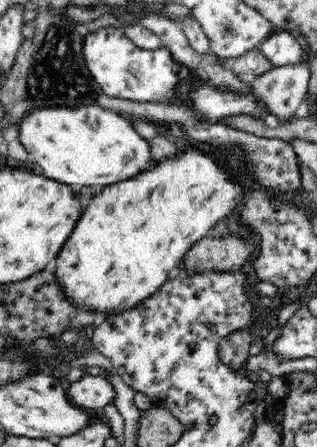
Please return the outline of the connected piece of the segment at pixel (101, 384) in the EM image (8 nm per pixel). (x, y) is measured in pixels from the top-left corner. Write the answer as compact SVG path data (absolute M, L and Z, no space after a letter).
M84 374L69 385L67 396L76 408L95 413L113 403L115 391L105 377Z

